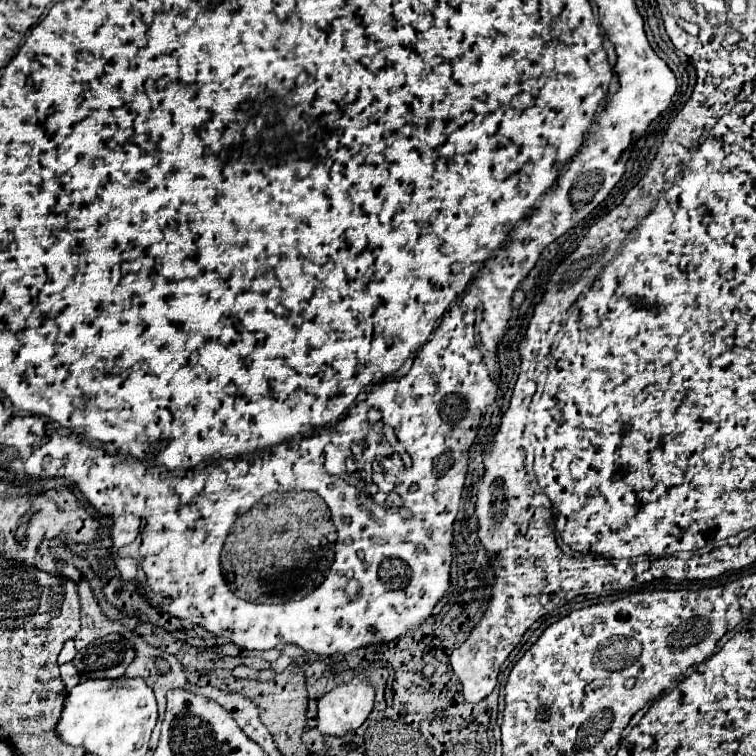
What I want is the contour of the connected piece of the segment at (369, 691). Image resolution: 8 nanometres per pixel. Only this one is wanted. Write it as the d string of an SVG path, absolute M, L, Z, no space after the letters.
M363 679L337 685L319 699L317 729L323 735L343 737L355 731L373 709L375 691Z

